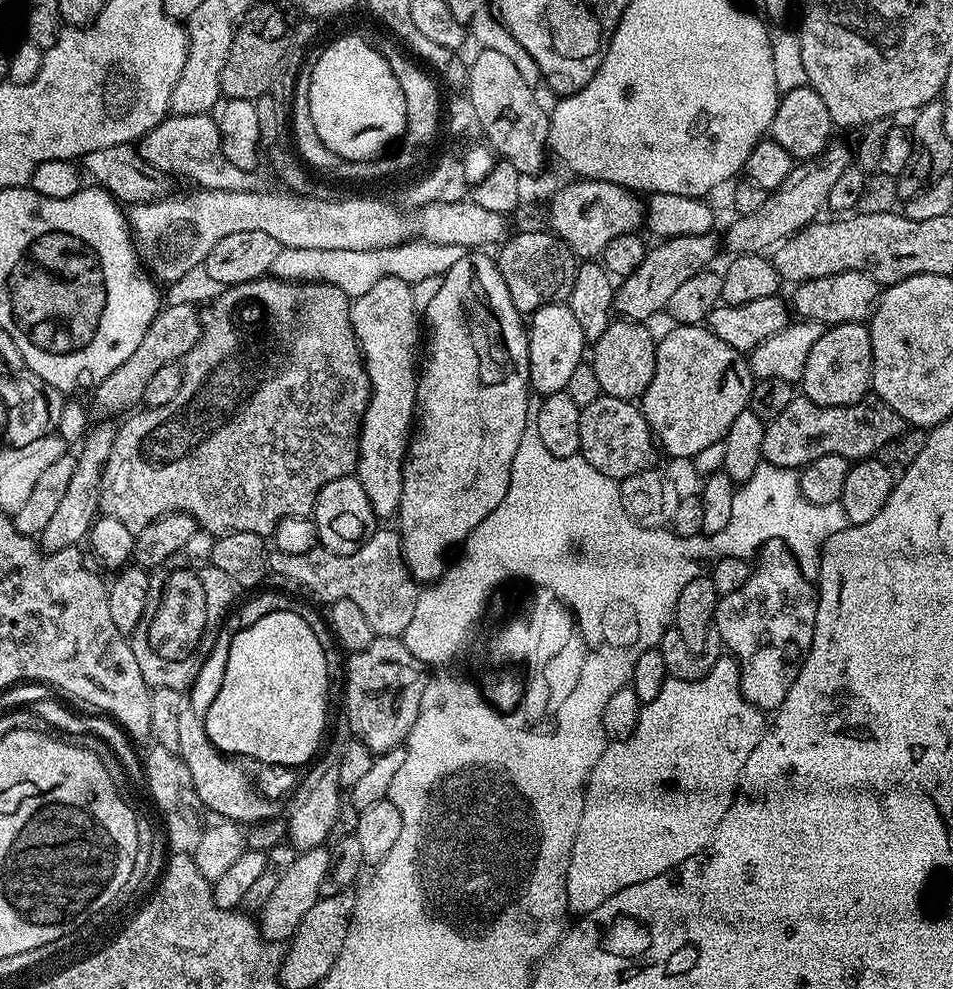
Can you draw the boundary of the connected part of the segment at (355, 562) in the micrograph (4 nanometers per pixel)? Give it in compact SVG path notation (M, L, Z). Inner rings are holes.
M377 527L376 531L360 545L360 549L349 556L336 556L330 550L326 550L319 546L306 550L306 554L290 554L289 556L285 556L282 552L273 551L270 556L270 568L273 573L277 572L278 575L285 576L286 579L293 580L296 584L301 584L310 595L317 596L320 600L325 600L325 605L330 606L336 600L349 600L350 602L354 602L362 610L362 614L366 614L366 622L370 622L372 631L376 636L403 637L406 626L410 626L410 618L414 618L414 606L416 605L416 597L418 595L418 581L412 577L410 570L406 566L404 552L400 548L400 533L395 527Z

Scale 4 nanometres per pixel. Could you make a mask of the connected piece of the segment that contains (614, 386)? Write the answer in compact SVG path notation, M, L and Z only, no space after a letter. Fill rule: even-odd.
M616 318L613 319L610 326L606 326L606 334L602 334L602 338L598 338L591 345L590 363L594 375L598 377L598 386L603 395L631 401L643 397L646 386L650 386L650 378L654 378L654 362L656 361L657 337L652 336L652 332L648 327L649 325L644 322Z

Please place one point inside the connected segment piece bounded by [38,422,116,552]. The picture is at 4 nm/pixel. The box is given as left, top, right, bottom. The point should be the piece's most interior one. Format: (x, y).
(78, 509)

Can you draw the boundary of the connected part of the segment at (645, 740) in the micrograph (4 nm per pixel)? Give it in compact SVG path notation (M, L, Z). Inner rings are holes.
M728 654L721 655L720 660L714 662L712 670L707 672L702 680L673 680L670 678L664 683L662 690L658 693L658 698L654 698L654 702L641 707L638 726L634 726L634 734L630 734L630 738L625 740L609 743L604 753L598 758L594 770L588 775L588 782L584 785L582 818L574 834L574 850L570 854L570 866L566 874L566 898L569 913L583 918L586 913L598 910L598 906L602 906L602 902L618 894L618 890L626 890L626 886L634 886L638 882L658 878L658 874L666 874L671 868L676 868L694 854L701 852L712 841L714 830L718 830L722 818L726 818L726 810L730 810L732 801L738 795L742 766L746 766L746 758L750 758L750 750L754 750L754 746L758 746L758 742L764 737L766 727L766 716L765 720L764 716L765 713L755 708L742 694L740 665Z

